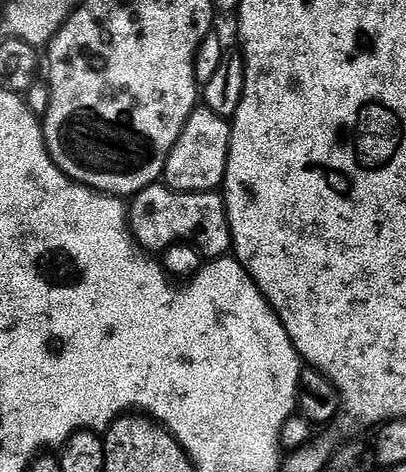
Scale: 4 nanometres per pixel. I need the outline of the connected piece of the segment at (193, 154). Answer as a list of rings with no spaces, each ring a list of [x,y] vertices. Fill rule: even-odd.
[[[196,108],[189,116],[185,128],[181,128],[181,136],[177,136],[177,144],[173,144],[173,152],[169,152],[162,181],[170,190],[177,190],[181,194],[206,194],[218,191],[227,174],[230,147],[230,121],[217,116],[217,112],[212,110]]]

